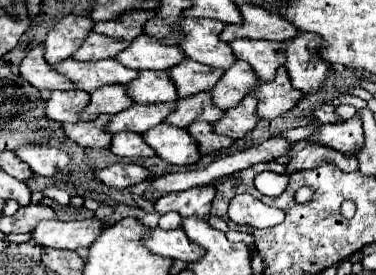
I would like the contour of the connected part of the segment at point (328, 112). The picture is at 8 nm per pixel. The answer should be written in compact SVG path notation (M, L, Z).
M322 104L322 106L318 106L318 110L312 110L312 114L322 122L322 124L332 124L332 122L336 122L338 120L338 116L334 114L334 106L326 106L326 104Z

